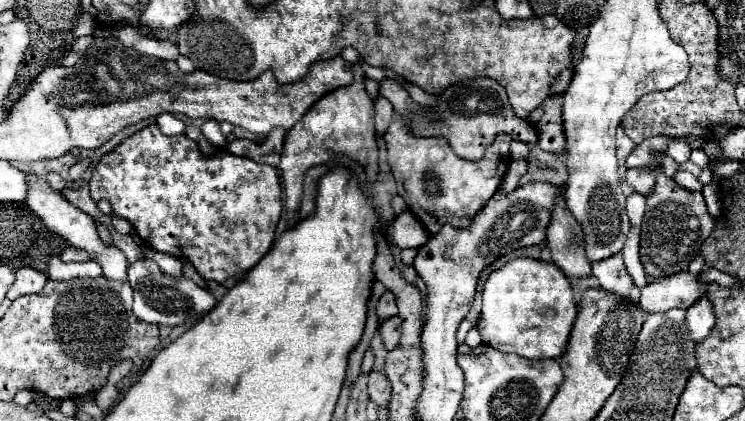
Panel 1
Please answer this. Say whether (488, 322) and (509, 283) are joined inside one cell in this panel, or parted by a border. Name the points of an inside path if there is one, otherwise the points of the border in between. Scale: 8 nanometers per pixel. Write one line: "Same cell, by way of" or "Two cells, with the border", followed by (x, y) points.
Same cell, by way of (501, 295)

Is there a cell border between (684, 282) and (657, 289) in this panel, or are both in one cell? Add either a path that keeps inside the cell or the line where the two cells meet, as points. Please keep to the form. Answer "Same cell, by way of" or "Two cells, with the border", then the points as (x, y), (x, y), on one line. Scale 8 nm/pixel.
Same cell, by way of (670, 289)

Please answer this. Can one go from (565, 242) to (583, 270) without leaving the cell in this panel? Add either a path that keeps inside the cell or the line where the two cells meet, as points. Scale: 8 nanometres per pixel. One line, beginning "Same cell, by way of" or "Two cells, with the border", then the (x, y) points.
Same cell, by way of (570, 257)

